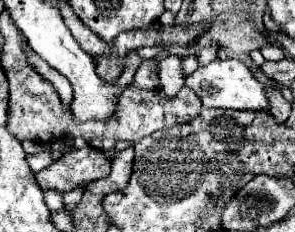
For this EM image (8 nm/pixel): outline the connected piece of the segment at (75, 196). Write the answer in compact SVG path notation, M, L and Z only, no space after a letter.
M79 187L75 188L72 191L69 191L68 193L65 193L63 195L63 201L65 206L69 209L72 210L75 208L75 206L80 202L82 196L84 193L84 189Z

